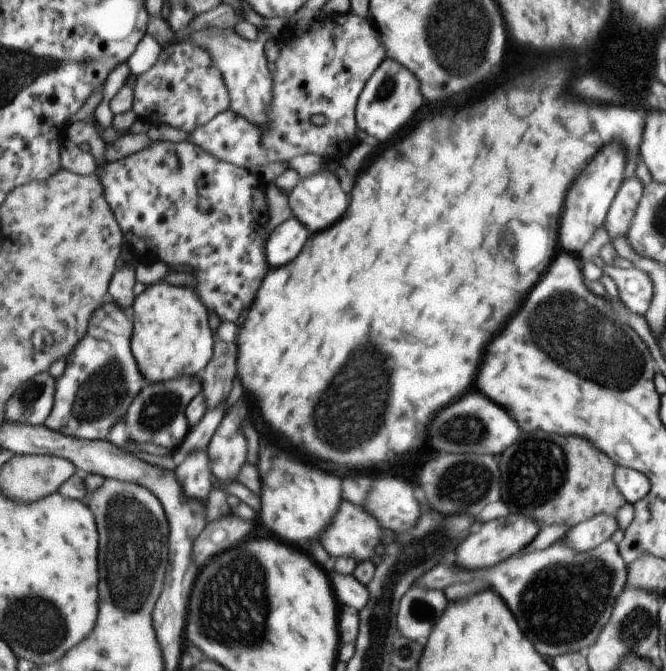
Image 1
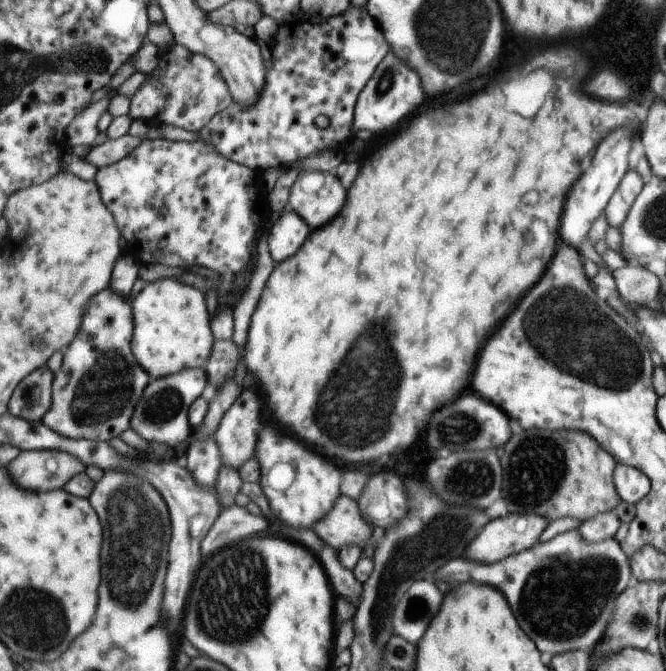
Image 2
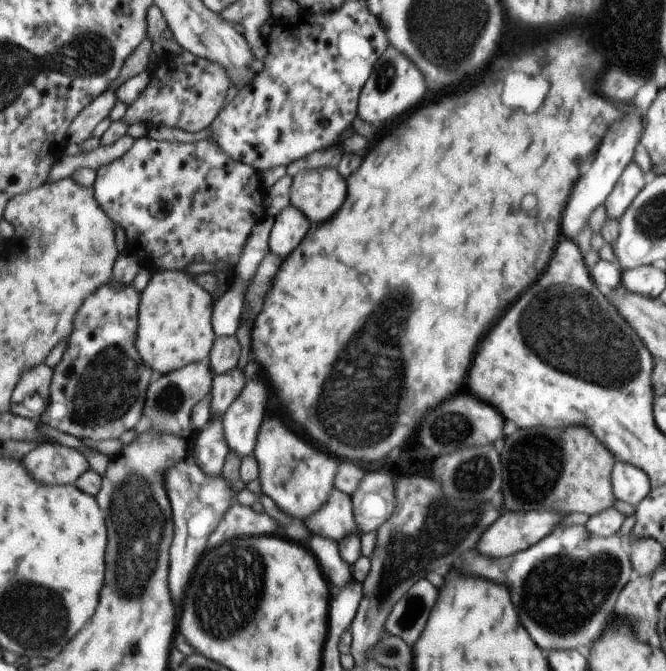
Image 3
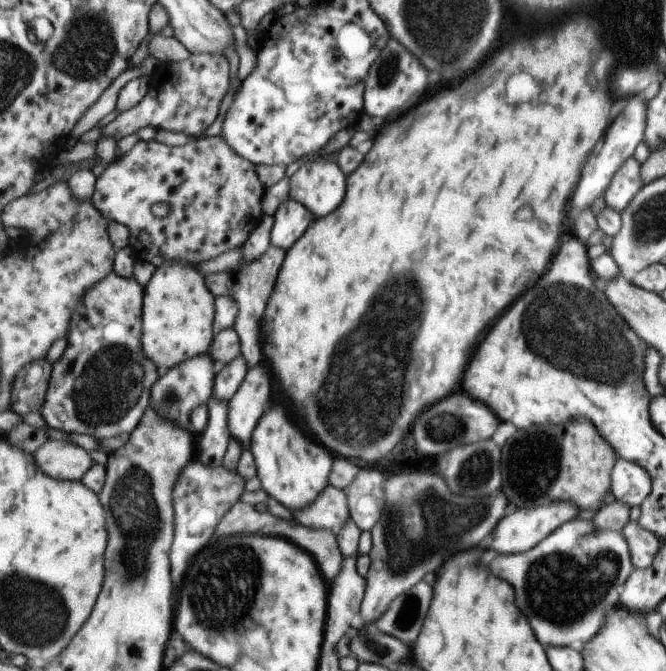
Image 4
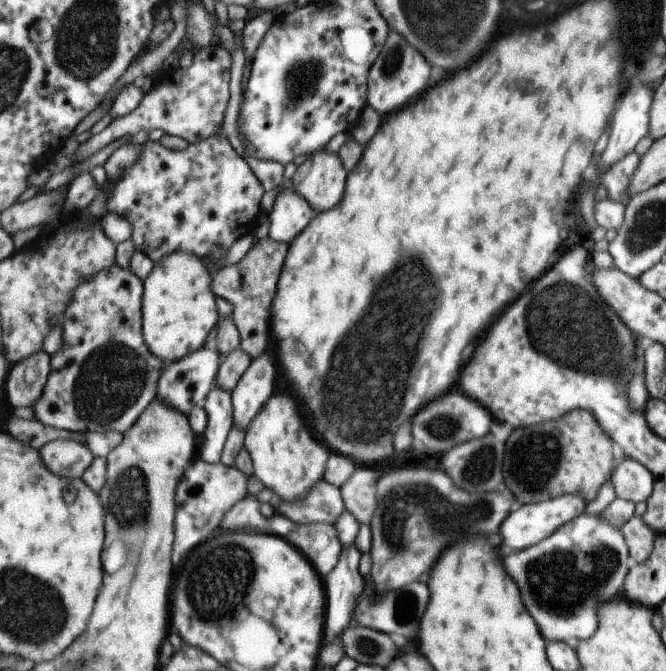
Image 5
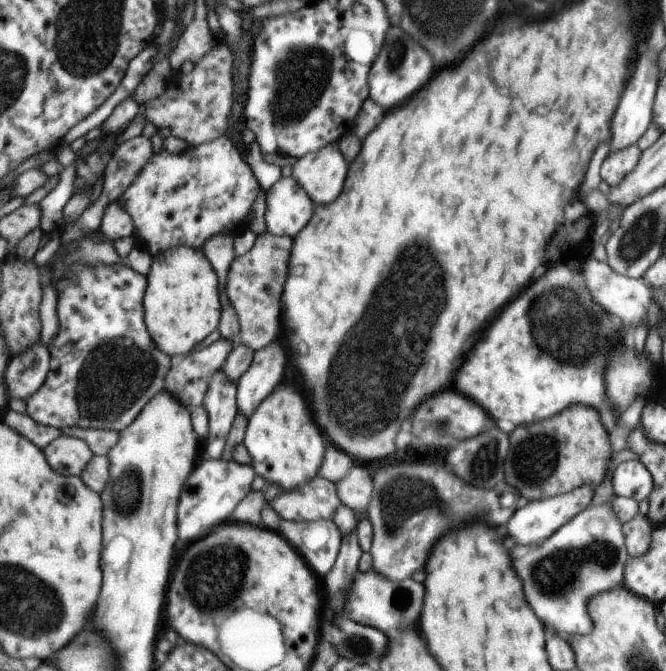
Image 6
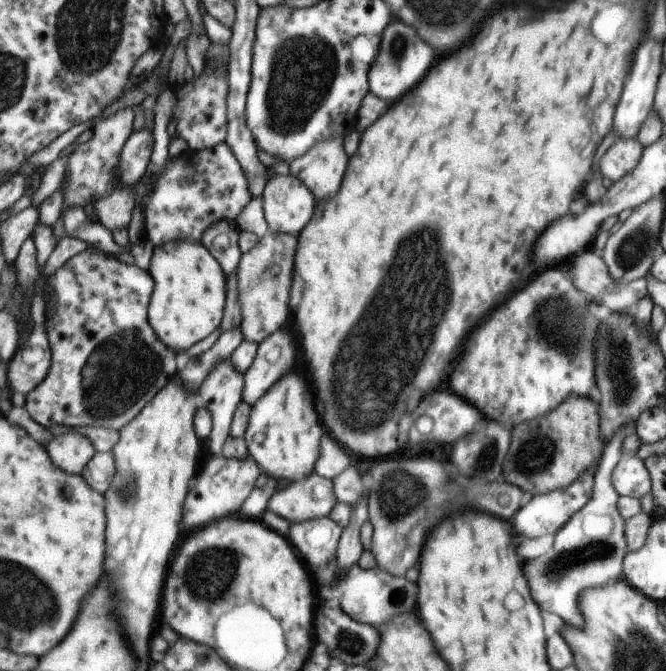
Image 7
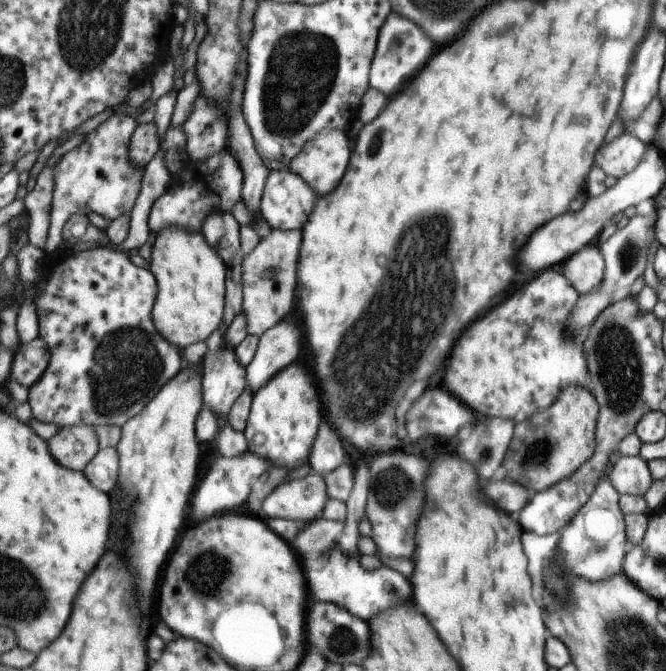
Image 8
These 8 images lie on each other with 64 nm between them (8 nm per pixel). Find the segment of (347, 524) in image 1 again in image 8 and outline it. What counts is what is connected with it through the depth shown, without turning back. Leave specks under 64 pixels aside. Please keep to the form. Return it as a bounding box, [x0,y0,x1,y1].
[262,472,327,522]

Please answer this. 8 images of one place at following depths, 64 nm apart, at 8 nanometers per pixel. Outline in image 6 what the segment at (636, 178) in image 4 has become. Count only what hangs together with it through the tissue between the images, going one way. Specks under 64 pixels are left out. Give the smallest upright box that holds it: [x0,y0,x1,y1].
[601,144,641,187]

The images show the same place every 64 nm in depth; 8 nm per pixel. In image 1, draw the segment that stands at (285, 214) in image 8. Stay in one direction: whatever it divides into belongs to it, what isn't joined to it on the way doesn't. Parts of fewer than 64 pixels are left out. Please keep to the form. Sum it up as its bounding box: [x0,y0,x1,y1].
[267,217,310,268]

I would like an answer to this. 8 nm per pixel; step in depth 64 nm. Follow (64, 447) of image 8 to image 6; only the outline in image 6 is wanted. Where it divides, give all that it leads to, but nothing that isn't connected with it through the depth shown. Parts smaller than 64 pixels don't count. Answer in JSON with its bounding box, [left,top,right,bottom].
[45,435,96,476]

